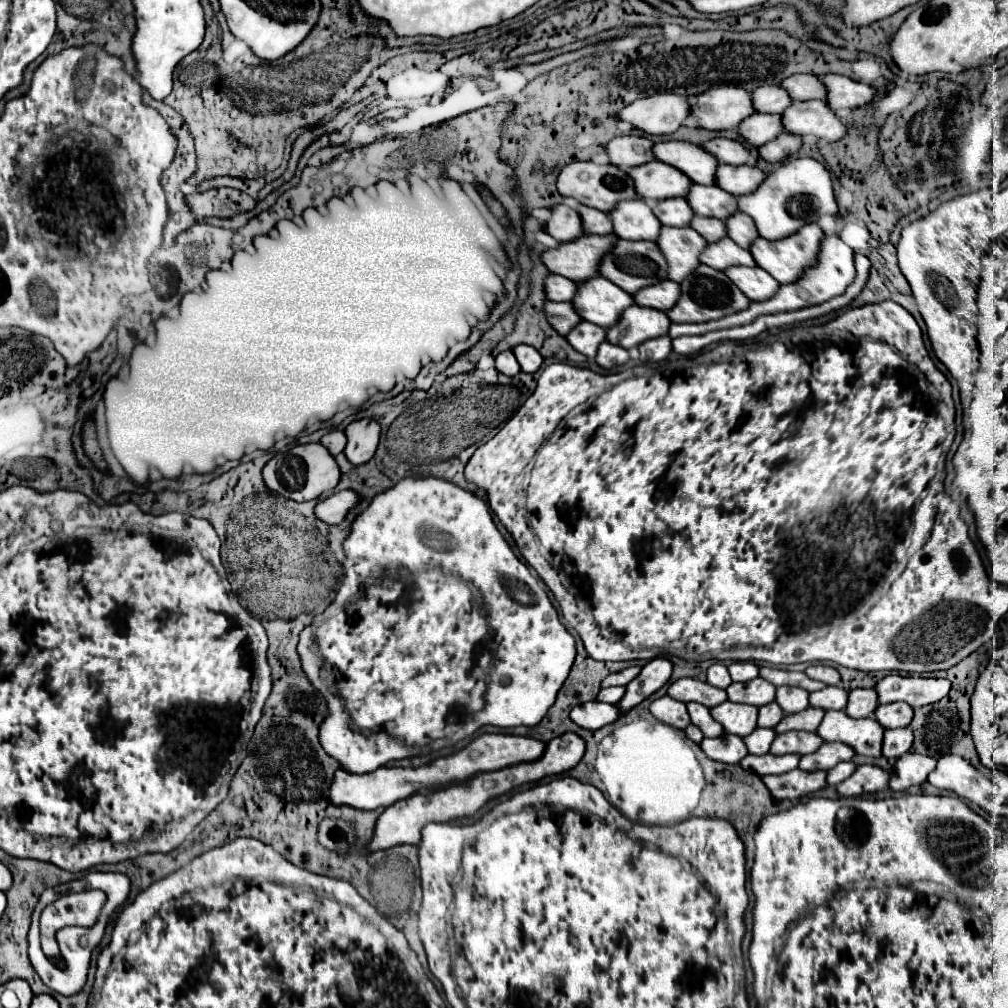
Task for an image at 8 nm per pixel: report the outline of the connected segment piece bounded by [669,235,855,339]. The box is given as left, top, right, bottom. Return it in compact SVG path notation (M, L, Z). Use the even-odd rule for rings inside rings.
M825 235L823 243L819 245L819 255L817 261L811 267L805 267L803 271L805 275L799 277L799 281L791 283L791 285L781 285L779 291L767 299L767 301L753 301L747 309L715 319L715 321L705 321L705 323L673 323L669 327L669 337L681 337L681 335L703 335L709 331L717 331L717 329L727 329L727 327L735 327L735 325L747 325L753 319L757 319L763 313L781 313L781 311L791 311L791 309L803 309L807 305L819 305L825 303L837 295L843 295L843 291L851 285L851 281L855 279L855 265L853 265L853 249L847 247L837 235Z

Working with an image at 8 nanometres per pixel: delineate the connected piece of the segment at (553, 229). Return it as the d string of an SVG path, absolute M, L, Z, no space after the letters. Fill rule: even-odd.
M559 203L551 207L551 217L545 221L545 231L565 243L565 241L573 241L579 235L583 235L583 227L581 227L581 217L575 209Z

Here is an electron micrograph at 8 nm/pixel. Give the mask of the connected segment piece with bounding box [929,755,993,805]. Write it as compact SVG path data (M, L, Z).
M943 755L939 761L937 761L937 769L929 775L929 783L931 785L935 785L937 789L947 789L947 791L953 791L955 795L959 795L959 797L963 797L963 799L969 799L971 803L979 803L979 799L983 799L983 797L979 797L977 793L981 791L981 793L991 793L991 779L989 777L985 777L981 771L977 771L969 761L965 761L963 757L959 757L959 755Z

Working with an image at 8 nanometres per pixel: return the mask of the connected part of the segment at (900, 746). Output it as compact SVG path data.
M909 727L885 729L881 753L883 753L883 757L897 759L897 757L901 757L903 753L907 753L911 749L911 743L913 743L913 733L911 733Z

